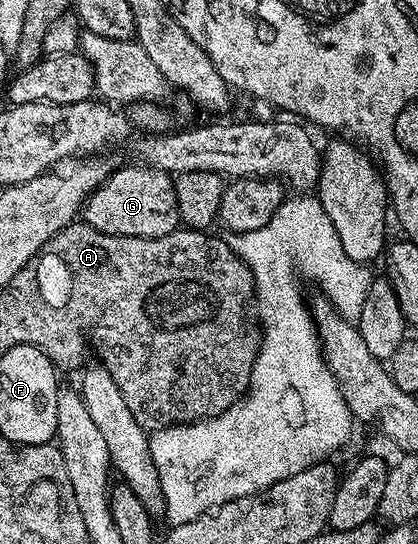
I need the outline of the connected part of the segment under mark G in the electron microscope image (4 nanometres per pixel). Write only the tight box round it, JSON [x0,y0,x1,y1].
[82,165,180,238]

